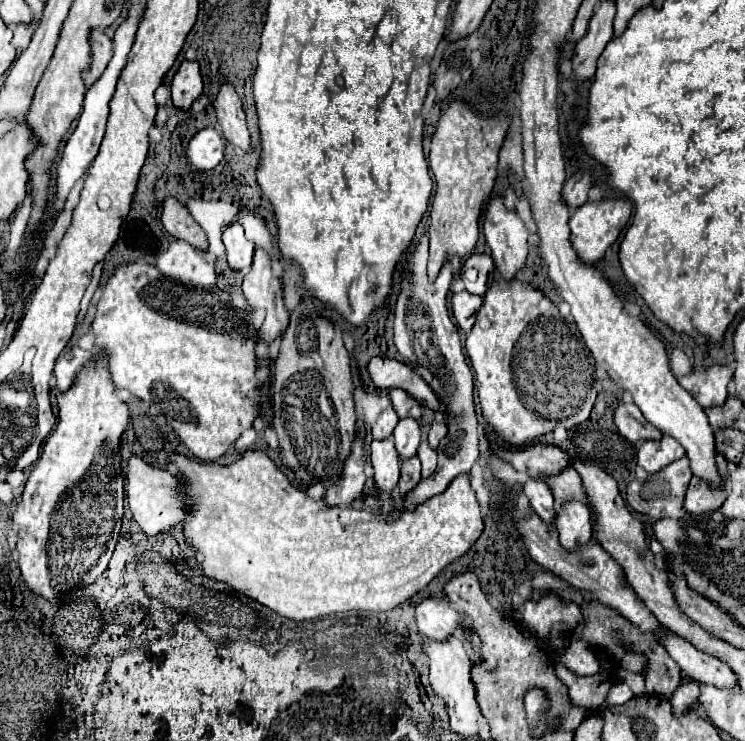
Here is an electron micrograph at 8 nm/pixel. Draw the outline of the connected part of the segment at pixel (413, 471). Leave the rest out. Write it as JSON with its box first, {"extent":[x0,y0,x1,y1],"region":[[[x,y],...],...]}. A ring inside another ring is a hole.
{"extent":[398,457,420,499],"region":[[[418,457],[414,459],[408,459],[402,463],[402,471],[400,471],[400,483],[398,483],[398,489],[400,489],[400,499],[406,499],[406,495],[420,483],[420,461]]]}

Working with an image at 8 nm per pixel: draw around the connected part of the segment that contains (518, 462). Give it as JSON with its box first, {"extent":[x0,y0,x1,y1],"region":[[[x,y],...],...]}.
{"extent":[492,445,572,479],"region":[[[492,445],[492,449],[498,453],[500,459],[508,461],[516,471],[526,473],[530,479],[554,477],[572,465],[572,457],[554,445],[532,445],[524,451],[504,451],[496,445]]]}

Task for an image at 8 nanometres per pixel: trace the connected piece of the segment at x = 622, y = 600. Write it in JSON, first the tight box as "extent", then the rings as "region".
{"extent":[518,515,660,633],"region":[[[532,515],[528,521],[520,521],[518,529],[520,529],[520,535],[522,535],[526,547],[528,547],[530,557],[536,563],[540,563],[544,569],[552,571],[554,575],[562,577],[566,583],[574,585],[576,589],[592,591],[598,601],[614,607],[620,615],[624,615],[628,621],[632,621],[642,631],[656,633],[656,629],[660,625],[658,619],[654,619],[654,615],[648,611],[648,607],[644,605],[644,601],[640,601],[638,595],[626,585],[626,577],[624,577],[622,567],[602,547],[598,547],[594,541],[590,541],[588,545],[584,545],[576,553],[568,553],[558,543],[558,531],[556,531],[556,527],[548,525],[548,523],[542,523],[542,519],[538,519],[538,515]]]}

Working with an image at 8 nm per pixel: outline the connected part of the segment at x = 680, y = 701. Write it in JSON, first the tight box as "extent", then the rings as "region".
{"extent":[668,677,706,717],"region":[[[690,677],[682,679],[668,699],[674,715],[688,715],[690,711],[694,711],[696,715],[706,717],[706,711],[702,711],[702,705],[698,703],[698,695],[700,695],[700,681]]]}

